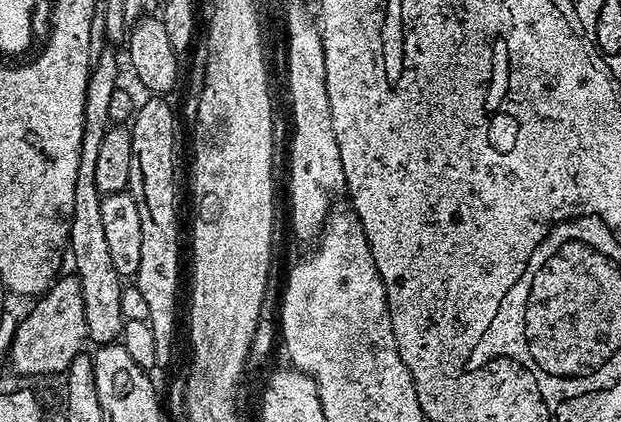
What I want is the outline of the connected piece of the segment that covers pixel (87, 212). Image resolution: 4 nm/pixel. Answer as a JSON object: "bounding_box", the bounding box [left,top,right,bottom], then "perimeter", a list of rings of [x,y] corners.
{"bounding_box":[68,46,126,345],"perimeter":[[[106,46],[99,62],[91,65],[87,82],[85,99],[85,125],[83,142],[79,154],[79,174],[75,178],[75,206],[69,215],[68,251],[73,251],[73,264],[76,275],[81,277],[83,286],[83,314],[87,314],[89,340],[94,345],[111,344],[120,341],[121,331],[126,318],[123,314],[121,289],[123,277],[115,270],[111,262],[111,253],[107,246],[107,237],[103,231],[103,210],[101,209],[102,193],[95,186],[95,165],[103,134],[111,126],[109,115],[113,112],[113,95],[117,92],[117,51],[113,46]]]}

